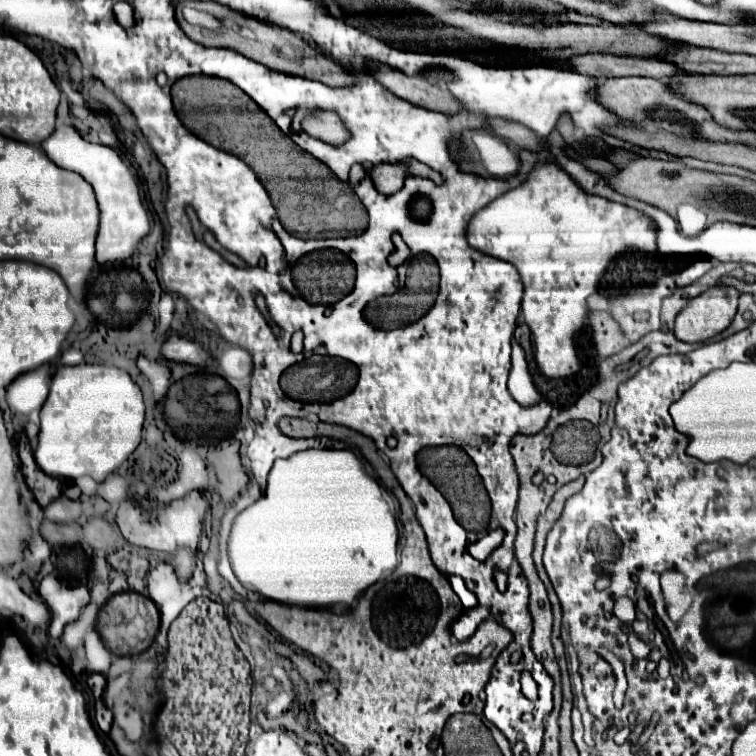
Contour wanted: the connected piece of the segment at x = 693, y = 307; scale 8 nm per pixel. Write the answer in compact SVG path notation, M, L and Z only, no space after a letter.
M712 286L678 312L674 334L684 342L702 342L728 328L736 314L740 292L732 286Z

